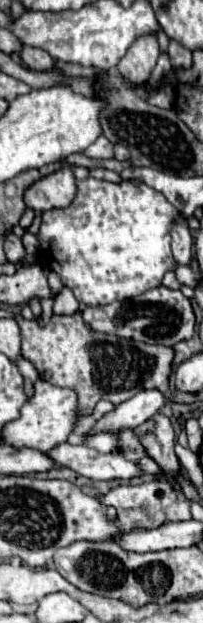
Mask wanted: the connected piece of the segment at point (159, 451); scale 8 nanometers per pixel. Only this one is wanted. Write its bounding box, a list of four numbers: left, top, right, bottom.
[143,414,179,472]

